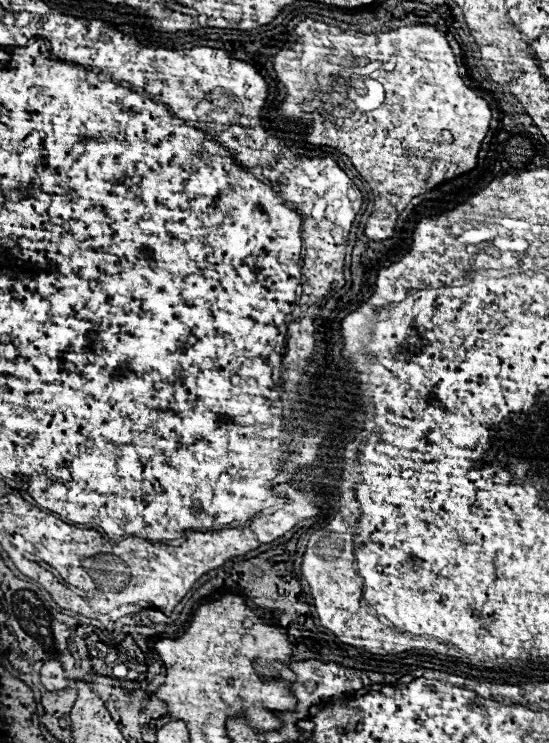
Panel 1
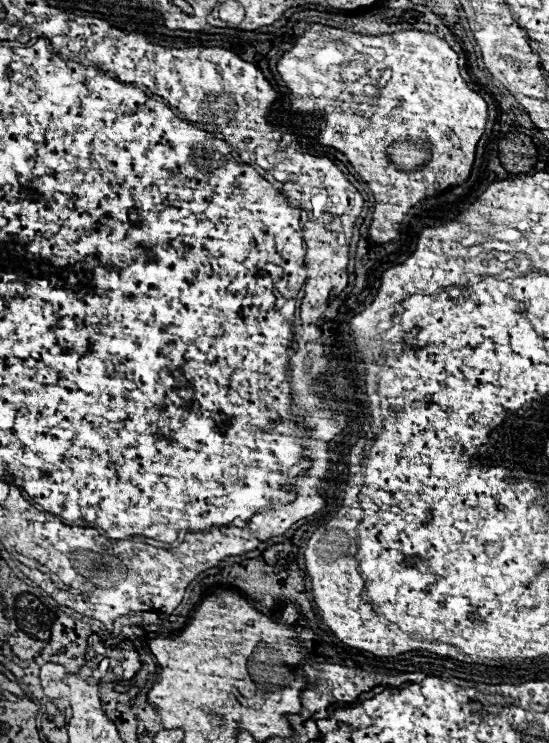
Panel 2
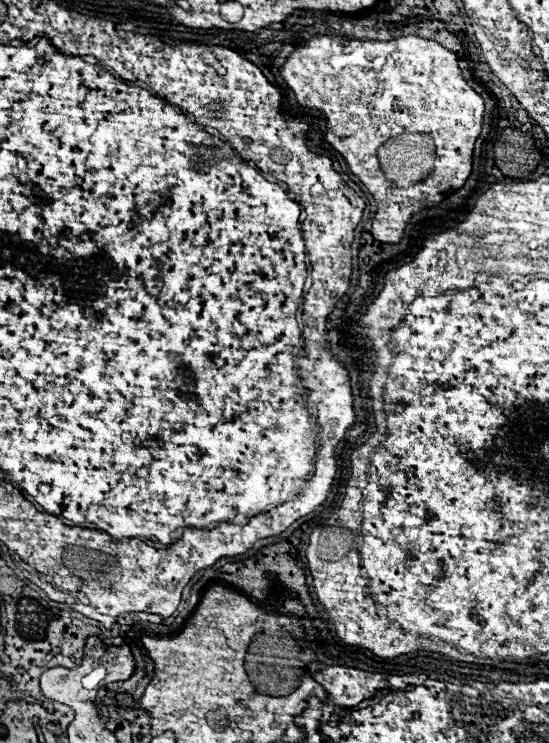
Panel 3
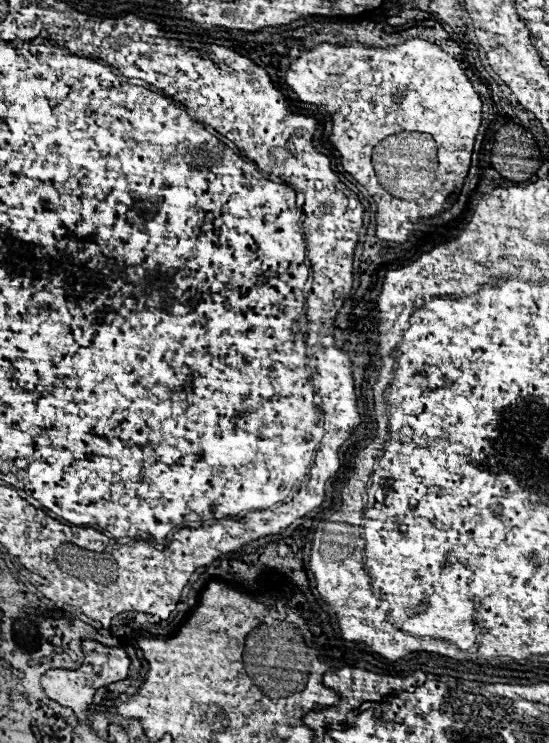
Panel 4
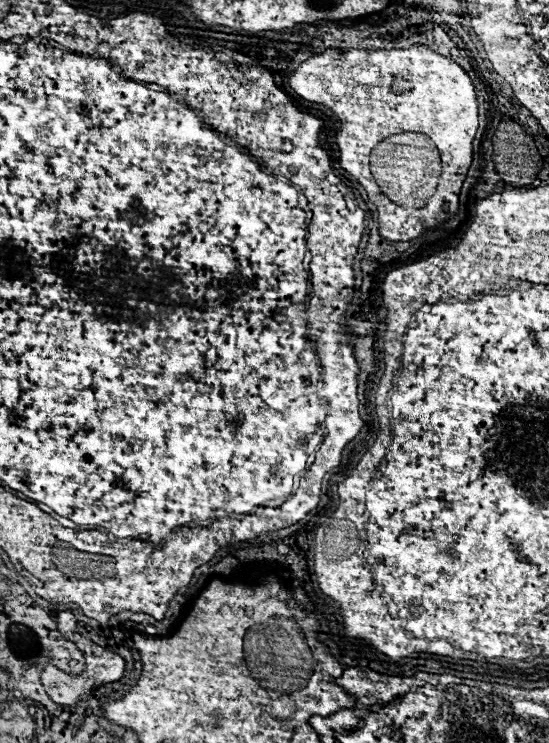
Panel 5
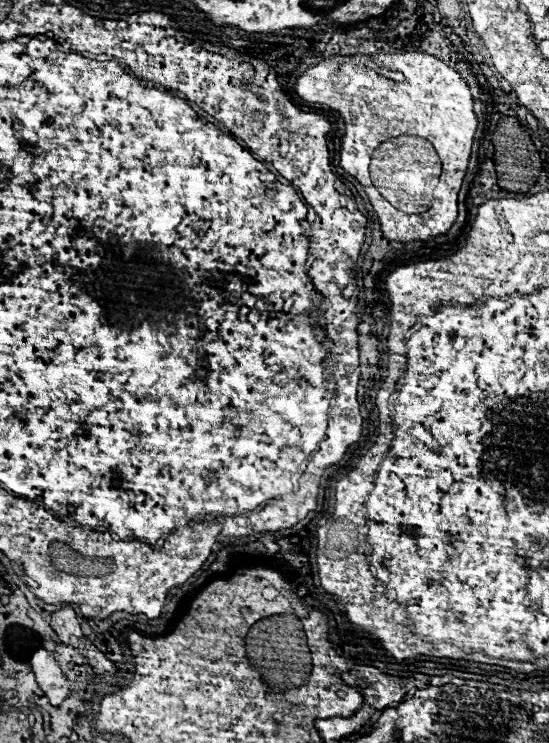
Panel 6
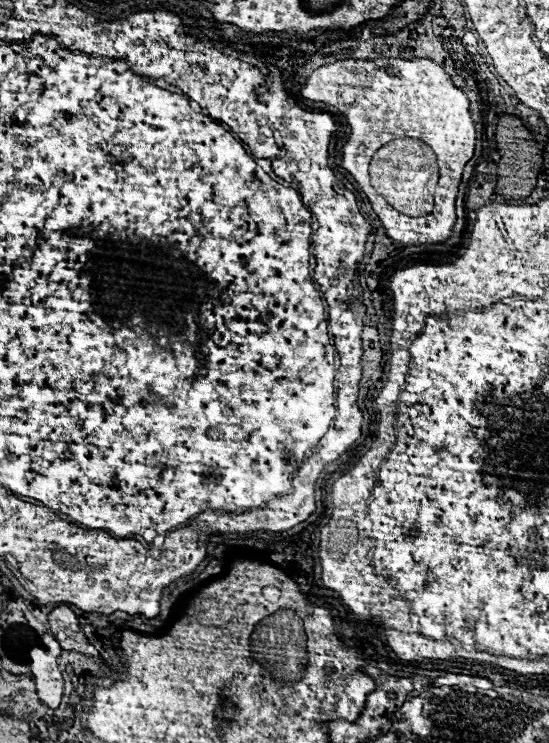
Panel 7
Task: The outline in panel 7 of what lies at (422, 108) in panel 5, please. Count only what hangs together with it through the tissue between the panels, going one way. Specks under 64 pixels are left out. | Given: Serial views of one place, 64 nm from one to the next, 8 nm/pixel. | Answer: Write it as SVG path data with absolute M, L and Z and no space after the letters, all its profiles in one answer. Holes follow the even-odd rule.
M428 58L340 60L314 70L302 88L302 96L312 102L332 104L348 118L352 134L342 150L342 166L362 186L392 240L412 246L440 244L452 236L456 222L454 200L458 194L458 184L466 162L474 154L474 122L468 112L468 98L450 82L450 76L438 64ZM398 138L420 138L438 156L440 180L434 192L436 204L428 216L410 218L400 214L370 186L370 158L378 148Z

